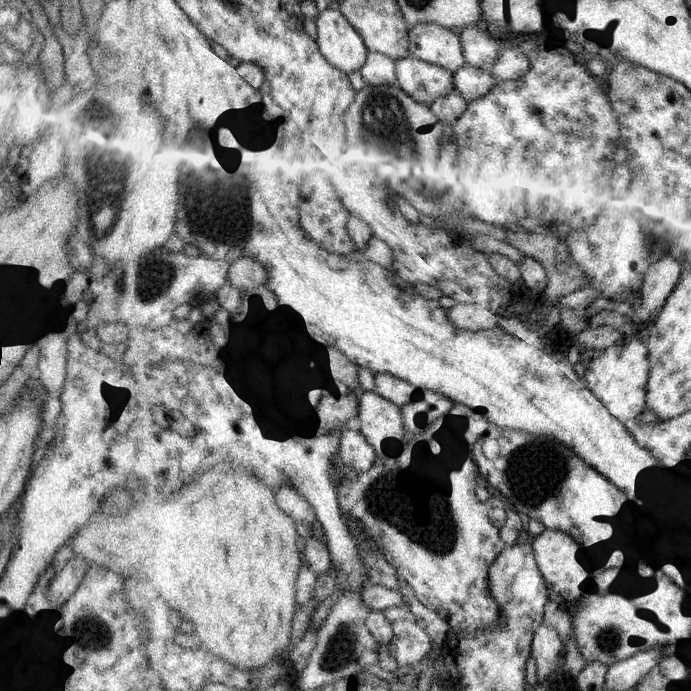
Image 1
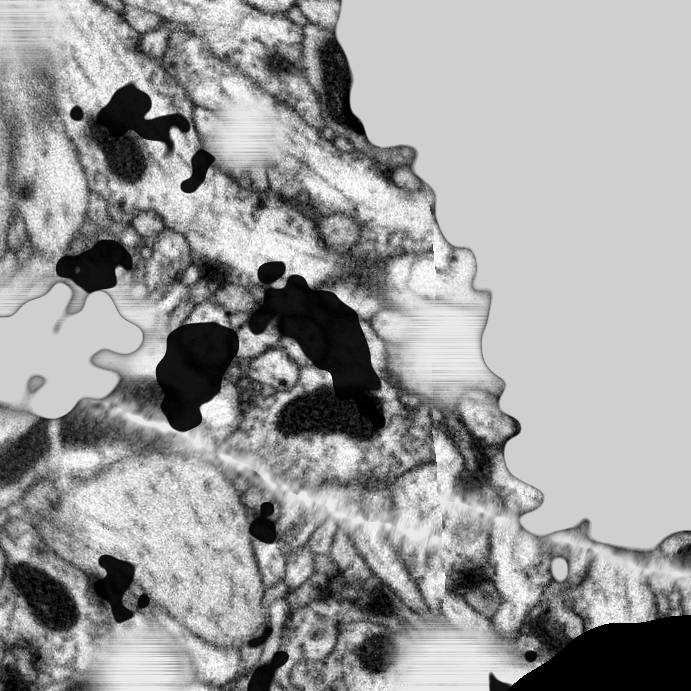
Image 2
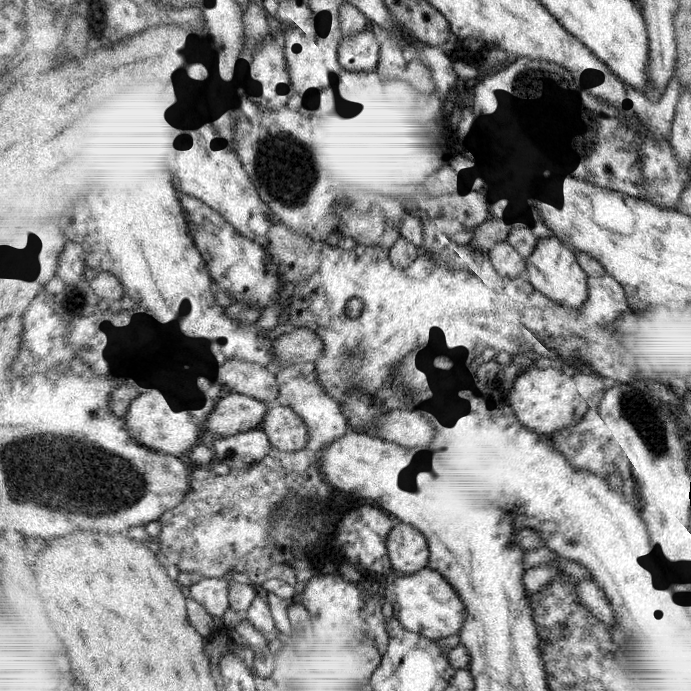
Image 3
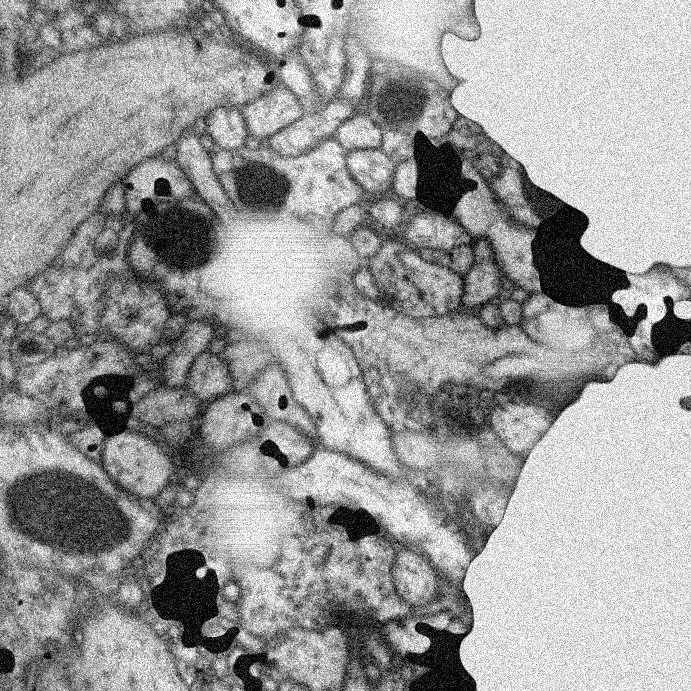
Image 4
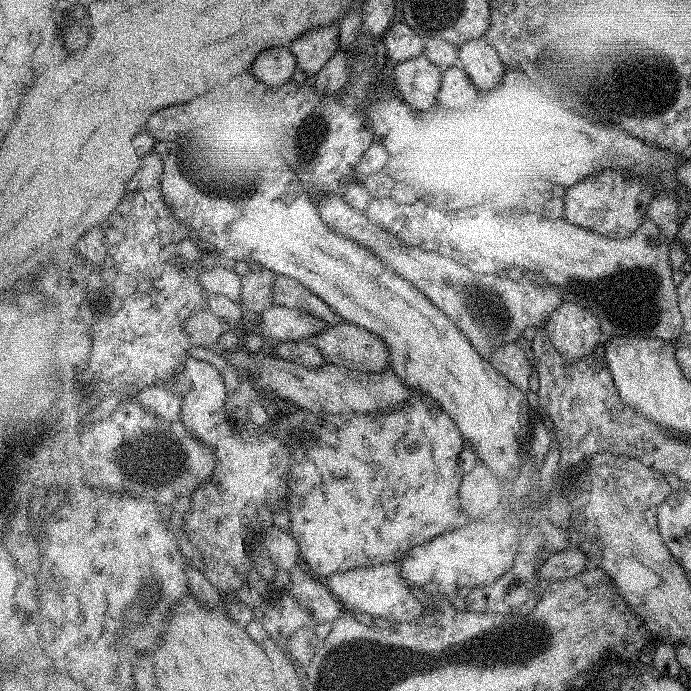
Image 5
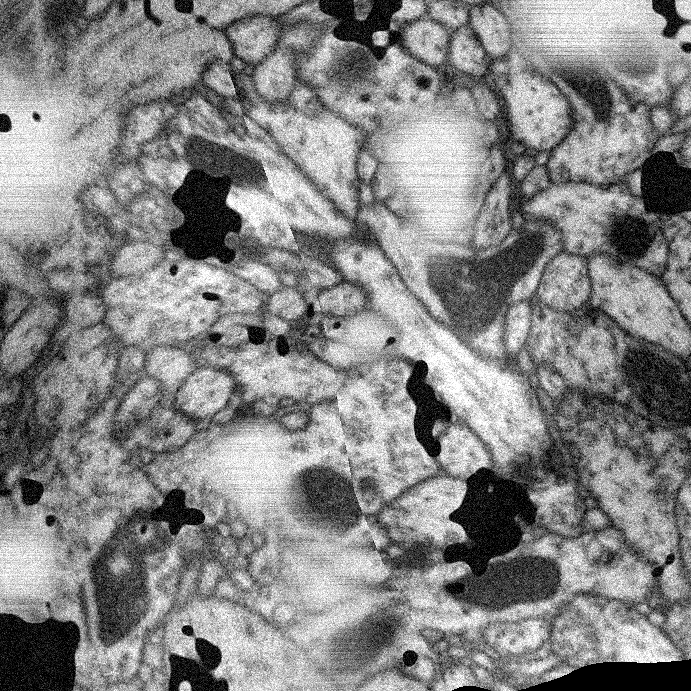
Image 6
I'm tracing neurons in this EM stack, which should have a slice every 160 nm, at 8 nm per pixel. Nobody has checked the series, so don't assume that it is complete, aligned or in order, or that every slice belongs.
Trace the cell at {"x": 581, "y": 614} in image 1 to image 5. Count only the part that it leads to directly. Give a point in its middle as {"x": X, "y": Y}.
{"x": 484, "y": 553}

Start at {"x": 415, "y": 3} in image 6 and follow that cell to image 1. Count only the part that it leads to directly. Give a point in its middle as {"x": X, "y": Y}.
{"x": 432, "y": 42}

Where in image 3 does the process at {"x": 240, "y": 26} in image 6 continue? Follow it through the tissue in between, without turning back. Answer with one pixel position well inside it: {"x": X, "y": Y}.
{"x": 316, "y": 59}

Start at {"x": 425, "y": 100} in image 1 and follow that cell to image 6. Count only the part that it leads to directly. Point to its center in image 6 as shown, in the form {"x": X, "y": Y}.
{"x": 430, "y": 39}

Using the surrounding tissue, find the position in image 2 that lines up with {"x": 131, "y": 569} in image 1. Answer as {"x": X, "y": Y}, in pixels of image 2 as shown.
{"x": 60, "y": 529}

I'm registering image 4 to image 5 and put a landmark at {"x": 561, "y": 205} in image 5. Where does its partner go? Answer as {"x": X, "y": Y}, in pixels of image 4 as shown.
{"x": 513, "y": 314}

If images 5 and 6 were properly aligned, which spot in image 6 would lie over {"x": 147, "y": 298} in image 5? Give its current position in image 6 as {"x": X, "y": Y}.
{"x": 184, "y": 268}

